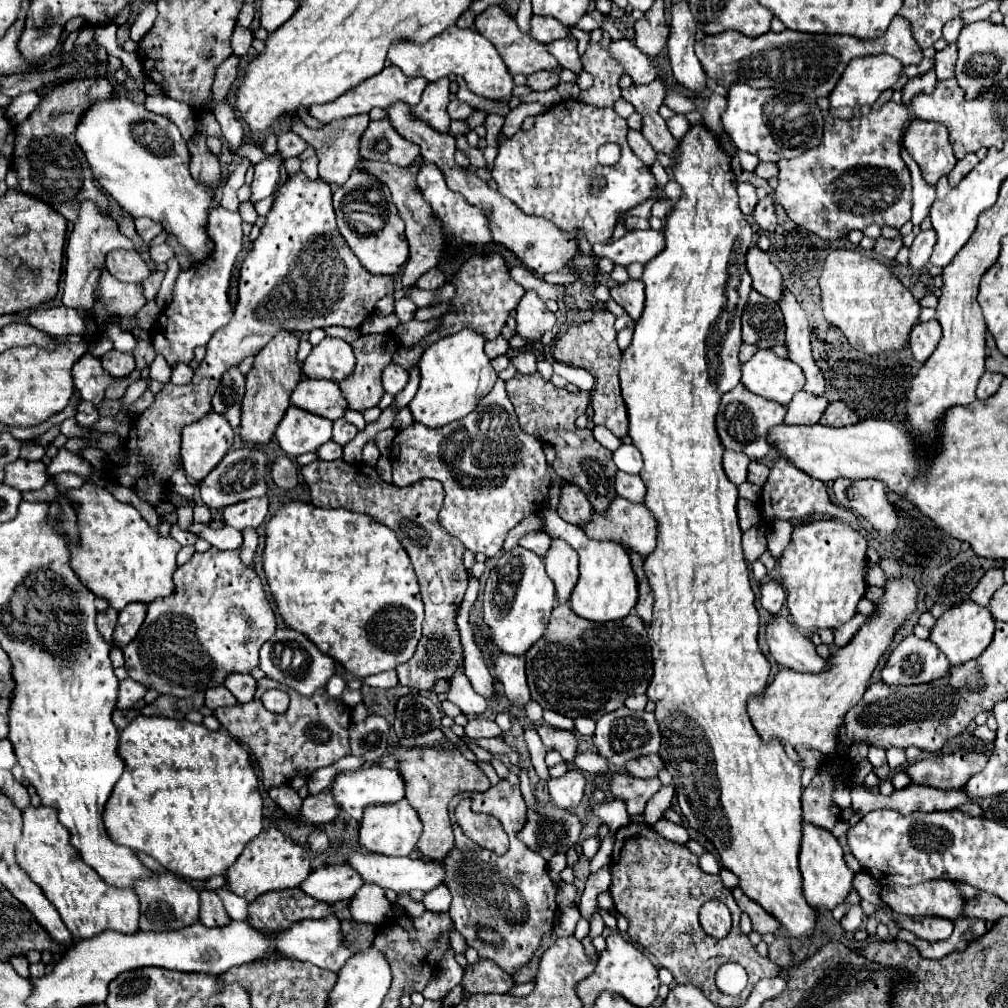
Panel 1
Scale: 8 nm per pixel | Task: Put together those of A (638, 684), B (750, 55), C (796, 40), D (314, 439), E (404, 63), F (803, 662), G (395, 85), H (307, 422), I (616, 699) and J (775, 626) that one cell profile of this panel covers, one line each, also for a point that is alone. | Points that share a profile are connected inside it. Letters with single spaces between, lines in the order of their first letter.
A I
B C
D H
E
F J
G

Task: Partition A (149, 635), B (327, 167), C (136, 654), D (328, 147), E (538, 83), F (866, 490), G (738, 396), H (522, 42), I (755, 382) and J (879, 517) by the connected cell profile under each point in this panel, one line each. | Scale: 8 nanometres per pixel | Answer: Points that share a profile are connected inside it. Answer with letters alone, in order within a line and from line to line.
A C
B D
E
F J
G
H
I

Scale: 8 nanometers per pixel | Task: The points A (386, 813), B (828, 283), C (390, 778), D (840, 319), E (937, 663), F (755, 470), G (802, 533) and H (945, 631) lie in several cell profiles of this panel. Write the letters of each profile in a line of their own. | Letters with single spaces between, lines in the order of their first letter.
A
B D
C
E
F
G
H

